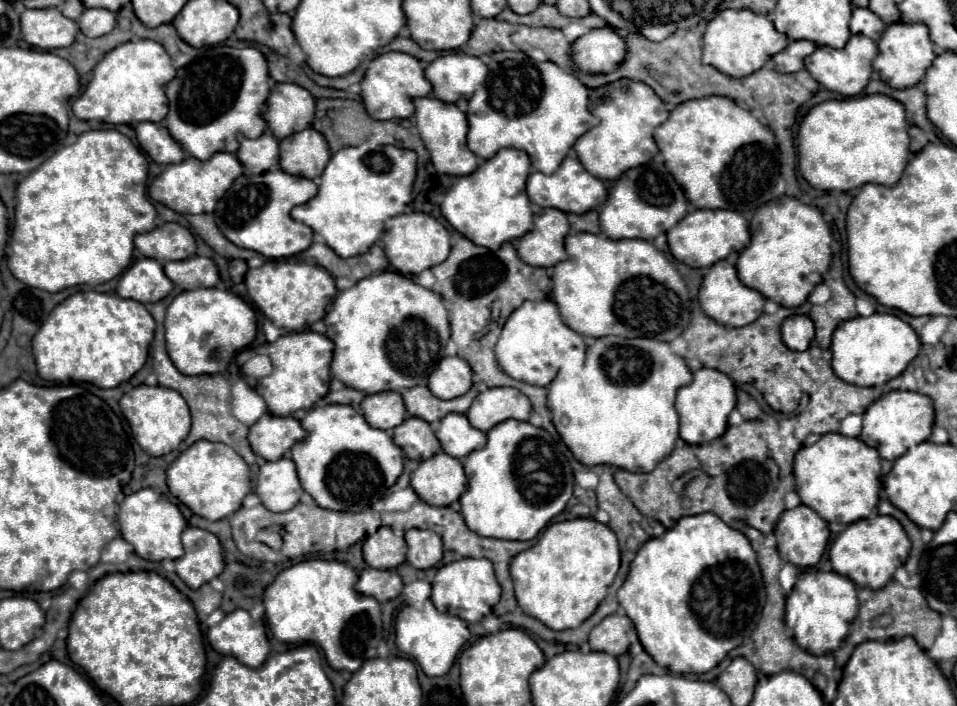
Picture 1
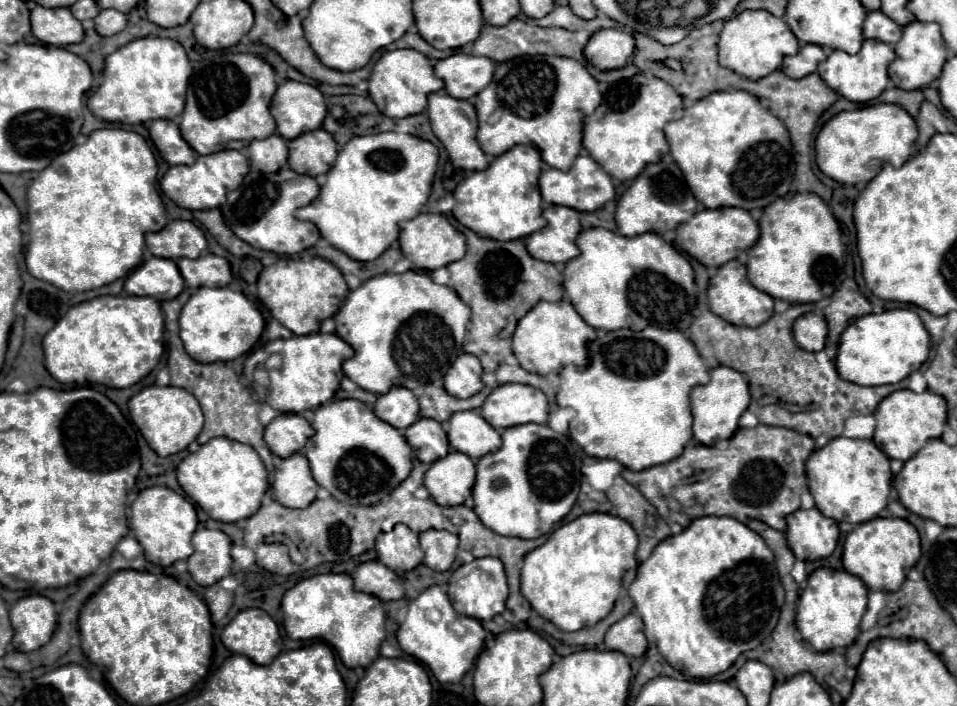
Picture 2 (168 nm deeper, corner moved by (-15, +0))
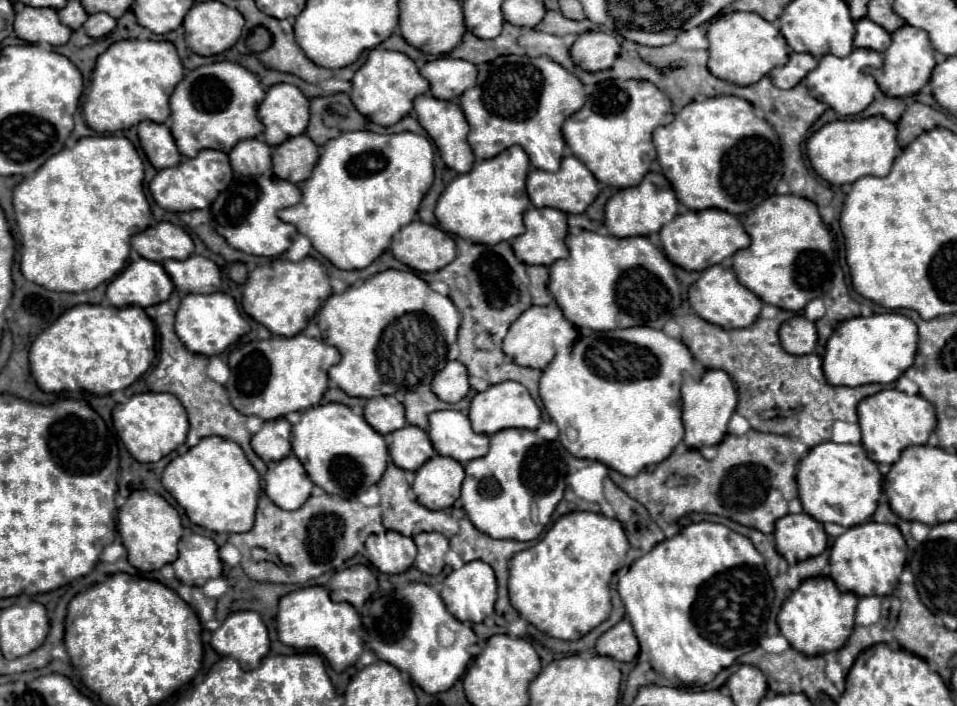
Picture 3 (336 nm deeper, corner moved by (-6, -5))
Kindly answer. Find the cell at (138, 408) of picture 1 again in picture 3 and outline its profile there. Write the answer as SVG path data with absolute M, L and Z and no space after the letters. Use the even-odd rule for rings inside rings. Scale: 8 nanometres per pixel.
M138 393L128 401L118 403L112 411L114 427L126 449L140 463L154 463L176 451L186 441L188 417L184 405L172 393Z

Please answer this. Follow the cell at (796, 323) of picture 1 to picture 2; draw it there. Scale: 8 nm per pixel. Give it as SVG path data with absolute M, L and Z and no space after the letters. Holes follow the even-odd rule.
M807 312L803 316L799 316L793 324L793 336L795 342L807 350L807 352L819 352L825 346L825 338L827 338L827 322L821 314L815 312Z

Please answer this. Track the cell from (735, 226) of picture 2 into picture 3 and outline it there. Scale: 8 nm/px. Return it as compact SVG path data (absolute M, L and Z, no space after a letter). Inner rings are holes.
M704 209L702 213L688 211L686 215L678 215L660 229L660 241L670 261L686 271L704 271L706 267L722 263L722 259L732 257L738 249L750 245L750 237L744 231L740 219L720 209Z

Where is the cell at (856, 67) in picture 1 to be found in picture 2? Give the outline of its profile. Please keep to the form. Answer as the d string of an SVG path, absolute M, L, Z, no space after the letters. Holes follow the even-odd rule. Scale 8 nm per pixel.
M865 40L863 48L851 56L843 50L833 50L827 60L823 60L817 68L819 76L823 82L835 90L839 96L855 102L855 104L865 104L875 100L887 86L889 86L889 76L887 76L887 66L889 62L895 60L895 50L889 44L883 44L879 40Z

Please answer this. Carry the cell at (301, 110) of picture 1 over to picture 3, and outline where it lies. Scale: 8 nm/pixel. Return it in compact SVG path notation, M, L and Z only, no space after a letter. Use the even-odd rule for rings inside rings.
M278 83L266 91L266 99L258 107L264 123L264 141L272 147L288 137L302 135L310 121L310 101L294 85Z

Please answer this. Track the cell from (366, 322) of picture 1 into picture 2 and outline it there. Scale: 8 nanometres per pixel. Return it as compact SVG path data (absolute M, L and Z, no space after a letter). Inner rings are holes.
M405 272L405 274L381 274L363 282L357 290L347 294L347 300L335 314L337 336L341 336L353 350L355 356L343 362L343 372L359 388L375 394L387 392L391 386L417 388L429 382L437 382L445 376L449 362L453 362L461 350L467 334L471 310L461 302L455 290L435 284L427 274Z

